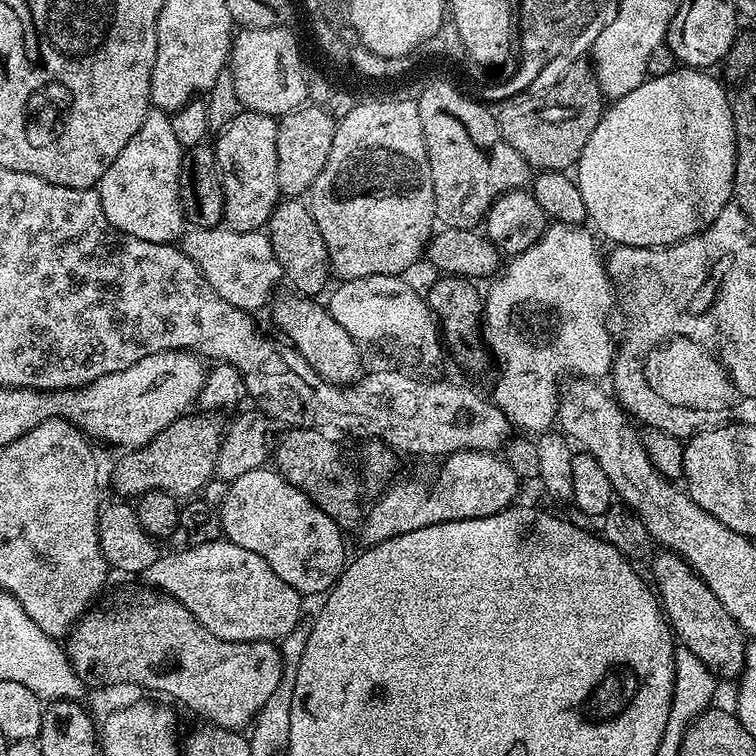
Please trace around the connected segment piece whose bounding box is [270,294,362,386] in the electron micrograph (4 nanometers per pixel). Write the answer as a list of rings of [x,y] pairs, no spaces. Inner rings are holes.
[[[301,294],[291,295],[285,300],[278,301],[277,299],[270,308],[277,326],[282,331],[288,332],[287,343],[291,344],[298,354],[302,354],[306,362],[310,362],[312,369],[323,380],[328,380],[337,386],[355,385],[362,376],[362,371],[360,372],[361,345],[353,340],[350,334],[346,334],[342,326],[338,326],[338,322],[328,313],[323,303]]]

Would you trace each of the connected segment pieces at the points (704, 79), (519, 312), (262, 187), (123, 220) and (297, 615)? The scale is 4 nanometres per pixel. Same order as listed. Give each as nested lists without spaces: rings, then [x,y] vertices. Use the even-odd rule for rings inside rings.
[[[677,67],[676,71],[670,74],[654,76],[644,81],[642,86],[630,90],[620,100],[611,101],[606,111],[600,117],[594,134],[590,134],[590,142],[582,150],[580,160],[574,169],[574,179],[578,190],[582,190],[582,202],[586,202],[588,220],[591,227],[601,237],[605,236],[616,246],[634,246],[635,248],[665,248],[667,244],[677,244],[710,226],[718,214],[733,199],[732,187],[734,186],[734,174],[736,173],[736,131],[734,130],[734,118],[732,117],[732,101],[729,93],[724,93],[724,88],[708,76],[707,71],[694,68]]]
[[[549,223],[545,228],[542,238],[534,242],[526,250],[522,250],[517,256],[511,257],[503,265],[502,271],[487,285],[486,295],[483,297],[484,315],[482,317],[482,335],[485,344],[488,345],[488,351],[494,357],[494,364],[500,367],[500,373],[496,376],[496,396],[494,403],[506,414],[506,418],[517,429],[525,428],[525,433],[543,434],[553,427],[556,420],[556,406],[560,403],[560,394],[562,391],[562,381],[565,378],[600,378],[596,376],[607,377],[612,370],[612,361],[616,359],[617,341],[612,341],[612,332],[607,328],[608,315],[617,303],[616,293],[612,287],[612,280],[608,277],[605,257],[600,256],[600,248],[596,245],[597,237],[591,231],[583,232],[583,227],[574,224]]]
[[[248,109],[236,113],[214,142],[215,158],[223,178],[223,223],[242,233],[263,229],[280,201],[277,126],[275,117]]]
[[[149,111],[138,134],[122,146],[122,154],[114,158],[98,185],[102,210],[113,228],[128,236],[159,244],[179,241],[186,228],[178,186],[182,147],[174,138],[171,122],[169,113]]]
[[[219,538],[214,541],[206,541],[204,544],[192,544],[191,546],[187,546],[188,548],[184,548],[181,552],[168,552],[165,554],[157,555],[156,561],[152,563],[150,566],[146,566],[146,570],[142,570],[138,574],[138,580],[141,580],[141,585],[147,586],[149,589],[156,590],[159,589],[161,593],[165,596],[172,596],[181,604],[182,606],[186,606],[190,610],[190,614],[194,614],[194,618],[198,618],[198,622],[202,622],[202,626],[206,626],[206,630],[210,630],[210,634],[214,634],[218,638],[222,638],[223,640],[233,640],[234,642],[246,642],[247,640],[271,640],[273,642],[280,642],[284,638],[284,636],[290,634],[296,628],[301,627],[302,624],[302,613],[300,608],[301,595],[299,592],[294,590],[294,586],[286,586],[286,582],[282,582],[282,578],[278,578],[278,574],[274,574],[274,570],[270,570],[270,566],[266,566],[266,562],[262,562],[262,558],[258,558],[258,554],[252,553],[251,550],[242,550],[242,546],[238,546],[232,540],[227,538]]]

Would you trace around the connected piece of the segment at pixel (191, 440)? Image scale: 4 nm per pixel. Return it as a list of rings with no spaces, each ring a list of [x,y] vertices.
[[[202,412],[200,416],[185,414],[171,423],[161,434],[142,448],[131,449],[112,470],[112,482],[122,498],[138,498],[142,493],[162,490],[177,498],[199,493],[206,481],[215,475],[217,454],[223,440],[224,426],[215,415]]]

